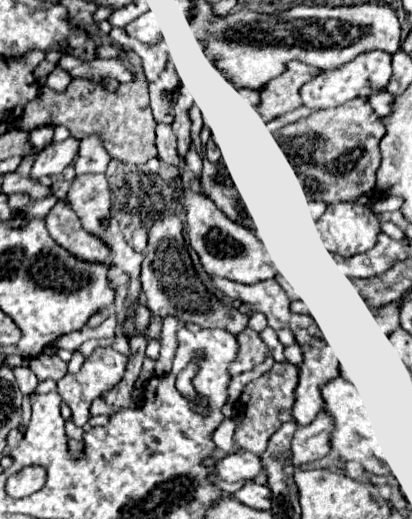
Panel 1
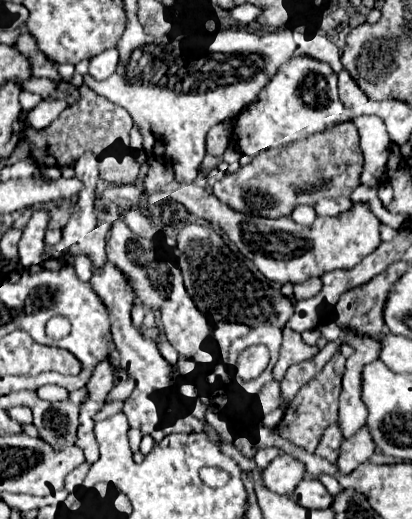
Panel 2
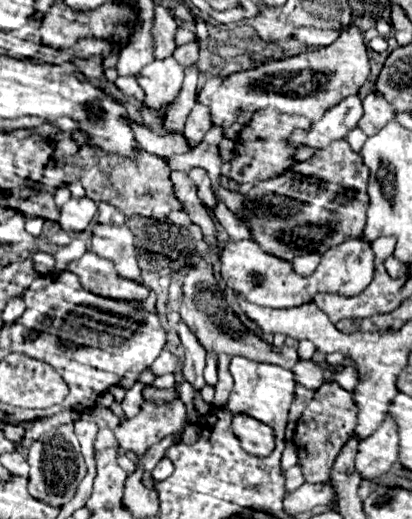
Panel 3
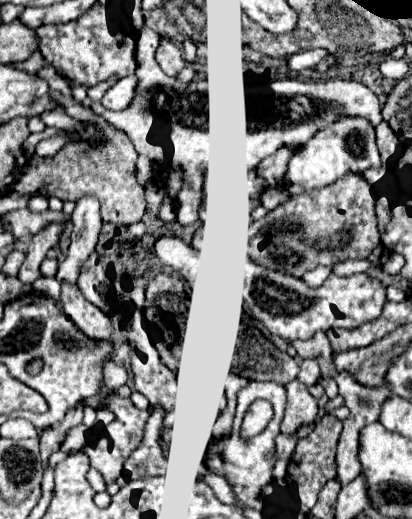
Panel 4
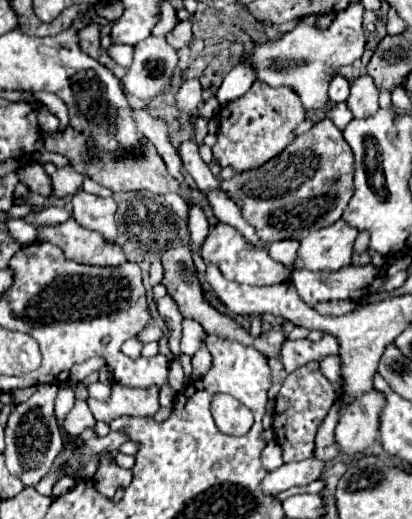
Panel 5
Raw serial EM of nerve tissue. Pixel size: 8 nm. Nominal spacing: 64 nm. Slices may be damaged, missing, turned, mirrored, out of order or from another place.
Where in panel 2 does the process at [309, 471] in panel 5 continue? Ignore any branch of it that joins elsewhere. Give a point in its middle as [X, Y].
[286, 473]

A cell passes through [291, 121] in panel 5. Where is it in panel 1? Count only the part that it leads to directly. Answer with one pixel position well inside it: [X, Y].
[282, 96]

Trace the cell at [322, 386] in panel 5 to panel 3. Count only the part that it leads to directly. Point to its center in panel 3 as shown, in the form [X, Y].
[329, 421]

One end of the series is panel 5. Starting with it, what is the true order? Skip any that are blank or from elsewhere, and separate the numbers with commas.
5, 3, 1, 4, 2

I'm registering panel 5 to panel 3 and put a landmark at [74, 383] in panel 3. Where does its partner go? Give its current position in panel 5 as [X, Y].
[51, 355]

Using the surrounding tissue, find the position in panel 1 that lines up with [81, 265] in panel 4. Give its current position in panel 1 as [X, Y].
[81, 195]

